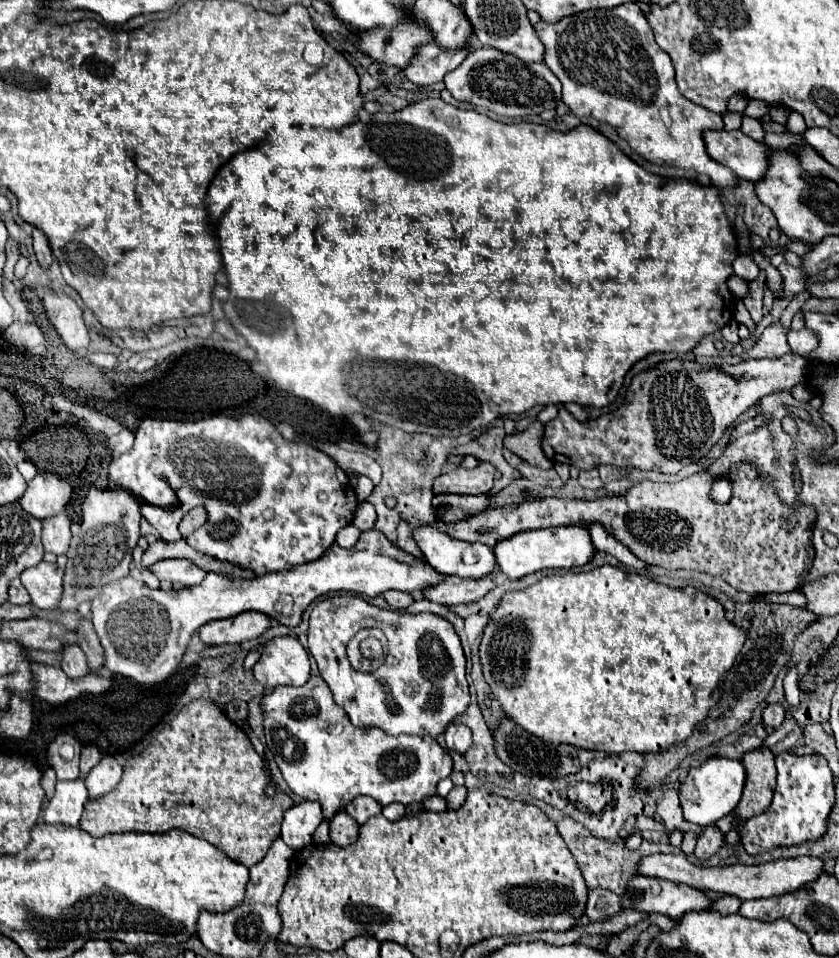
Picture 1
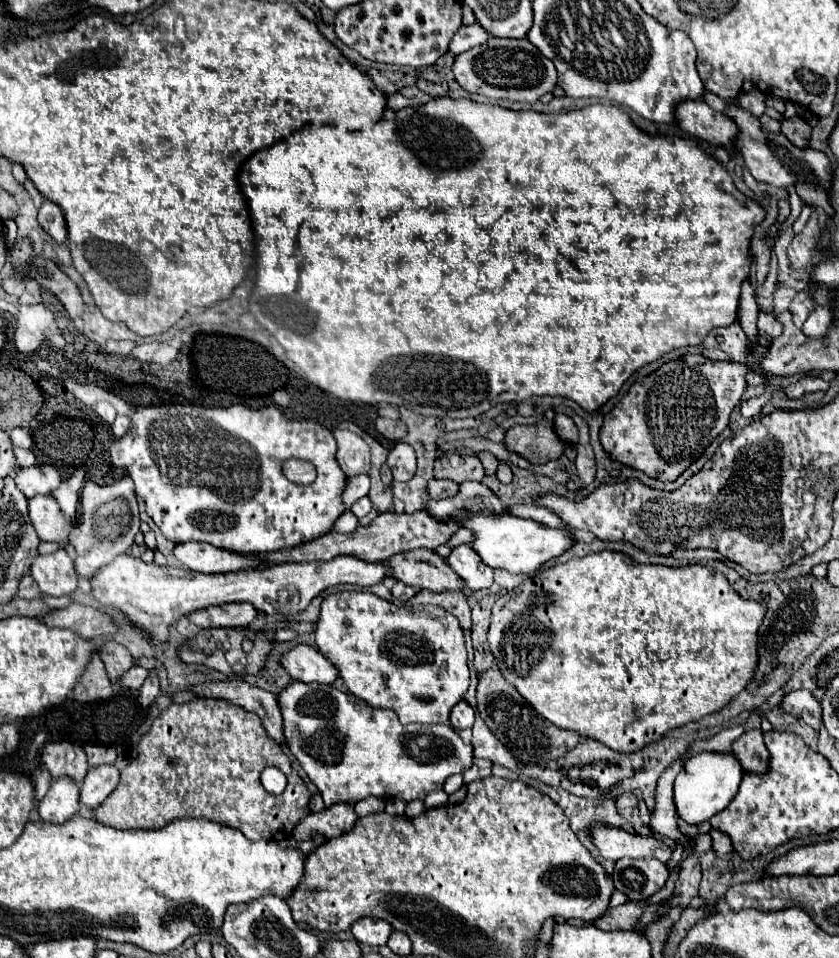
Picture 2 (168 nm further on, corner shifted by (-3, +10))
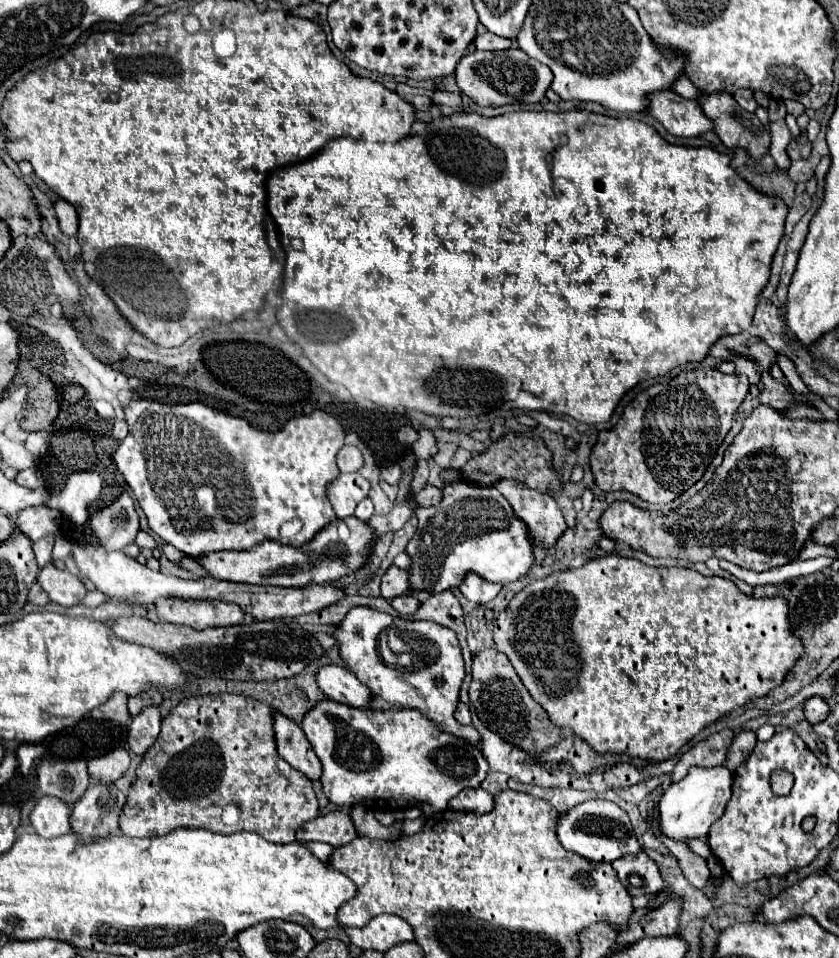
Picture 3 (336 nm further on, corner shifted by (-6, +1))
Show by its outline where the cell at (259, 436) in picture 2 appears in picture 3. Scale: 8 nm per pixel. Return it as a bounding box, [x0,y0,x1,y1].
[114,399,344,557]

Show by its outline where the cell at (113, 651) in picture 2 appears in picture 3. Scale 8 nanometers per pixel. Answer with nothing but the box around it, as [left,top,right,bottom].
[128,691,160,717]

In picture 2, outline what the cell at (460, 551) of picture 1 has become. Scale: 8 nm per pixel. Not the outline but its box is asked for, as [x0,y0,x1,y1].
[447,544,493,590]

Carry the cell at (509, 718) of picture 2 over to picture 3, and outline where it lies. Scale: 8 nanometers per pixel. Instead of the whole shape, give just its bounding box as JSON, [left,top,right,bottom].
[468,647,560,755]

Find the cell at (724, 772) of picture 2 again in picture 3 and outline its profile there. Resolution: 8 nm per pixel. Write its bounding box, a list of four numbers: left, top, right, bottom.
[658,767,732,841]

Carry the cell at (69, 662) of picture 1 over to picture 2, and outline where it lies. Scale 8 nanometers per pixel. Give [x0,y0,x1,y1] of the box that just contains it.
[75,654,113,702]

